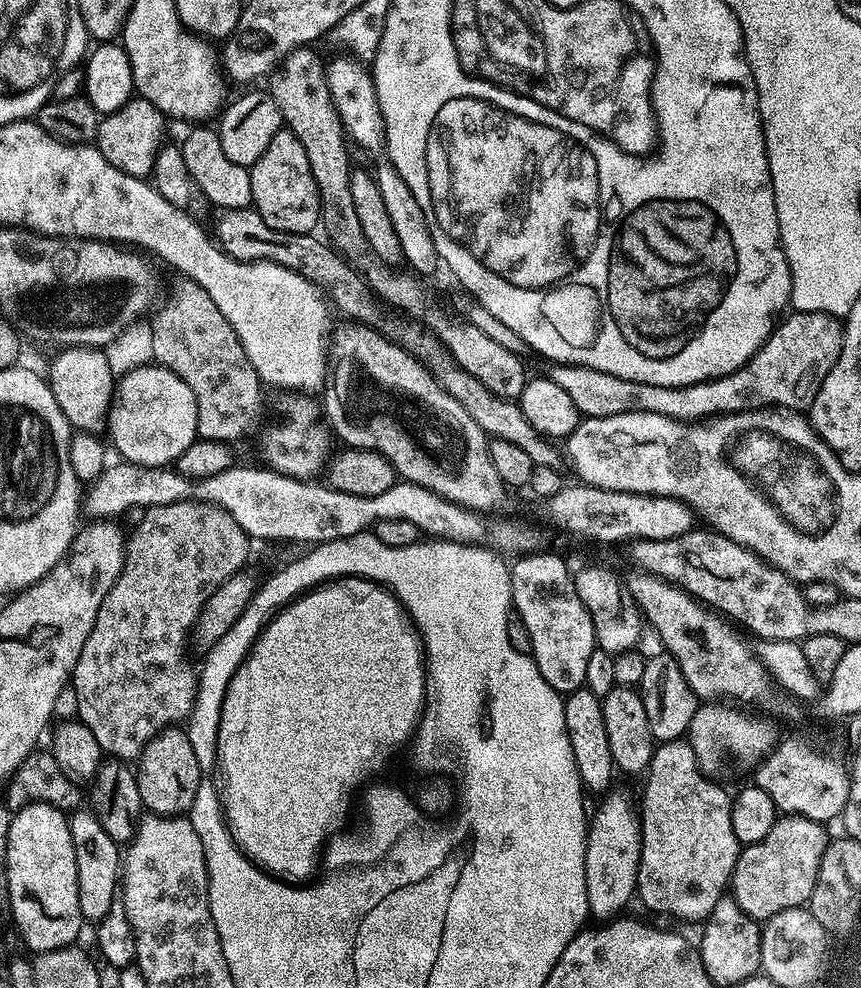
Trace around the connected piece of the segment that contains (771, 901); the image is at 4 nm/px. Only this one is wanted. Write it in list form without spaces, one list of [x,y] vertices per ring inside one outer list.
[[[795,814],[781,815],[766,838],[741,851],[730,881],[732,899],[757,922],[769,920],[778,910],[807,905],[817,891],[816,875],[827,842],[828,834],[821,821]]]

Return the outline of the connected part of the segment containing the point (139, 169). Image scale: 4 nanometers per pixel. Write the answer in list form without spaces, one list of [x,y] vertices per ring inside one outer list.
[[[133,98],[101,119],[94,146],[100,151],[102,158],[110,162],[110,166],[131,176],[148,178],[151,177],[154,162],[166,143],[164,123],[166,123],[164,113],[159,112],[150,101]]]

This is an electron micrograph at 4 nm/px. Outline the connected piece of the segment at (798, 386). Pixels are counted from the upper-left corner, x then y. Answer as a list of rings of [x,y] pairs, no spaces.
[[[793,311],[791,315],[785,315],[773,327],[768,341],[752,355],[747,364],[729,376],[719,376],[717,380],[703,380],[701,384],[683,384],[681,388],[671,388],[618,378],[581,364],[559,363],[550,372],[550,378],[558,382],[562,390],[566,390],[584,418],[649,412],[675,420],[699,422],[713,416],[724,416],[727,412],[754,412],[769,406],[781,410],[808,410],[818,390],[822,390],[826,374],[834,370],[838,354],[842,354],[845,325],[825,312]]]

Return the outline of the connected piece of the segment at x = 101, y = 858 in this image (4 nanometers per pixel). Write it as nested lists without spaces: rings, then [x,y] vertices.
[[[76,810],[71,813],[68,821],[70,826],[70,838],[74,842],[74,858],[78,866],[78,910],[80,911],[81,921],[98,922],[110,914],[110,906],[118,899],[118,885],[122,880],[122,848],[116,843],[106,830],[102,830],[102,822],[91,810]]]

